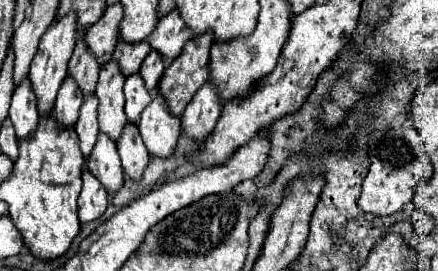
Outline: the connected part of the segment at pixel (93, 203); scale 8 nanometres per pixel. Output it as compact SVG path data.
M86 170L82 174L82 192L78 196L78 218L82 224L100 218L108 208L108 194L102 184Z

